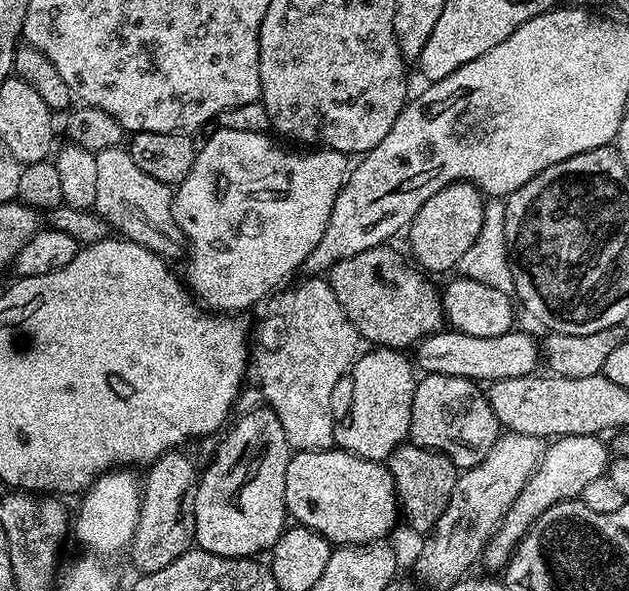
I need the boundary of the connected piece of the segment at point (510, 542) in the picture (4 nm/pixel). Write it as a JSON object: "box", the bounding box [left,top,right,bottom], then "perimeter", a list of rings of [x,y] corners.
{"box":[482,435,610,569],"perimeter":[[[599,435],[558,436],[545,447],[539,466],[526,482],[526,486],[522,486],[522,494],[514,498],[510,510],[501,518],[496,532],[488,540],[488,545],[484,548],[482,564],[488,568],[503,569],[520,545],[522,537],[527,534],[539,516],[550,510],[550,506],[561,504],[563,500],[577,499],[582,494],[582,490],[586,490],[589,482],[594,482],[594,478],[607,473],[610,448],[605,441],[603,444],[600,440],[603,439]]]}

